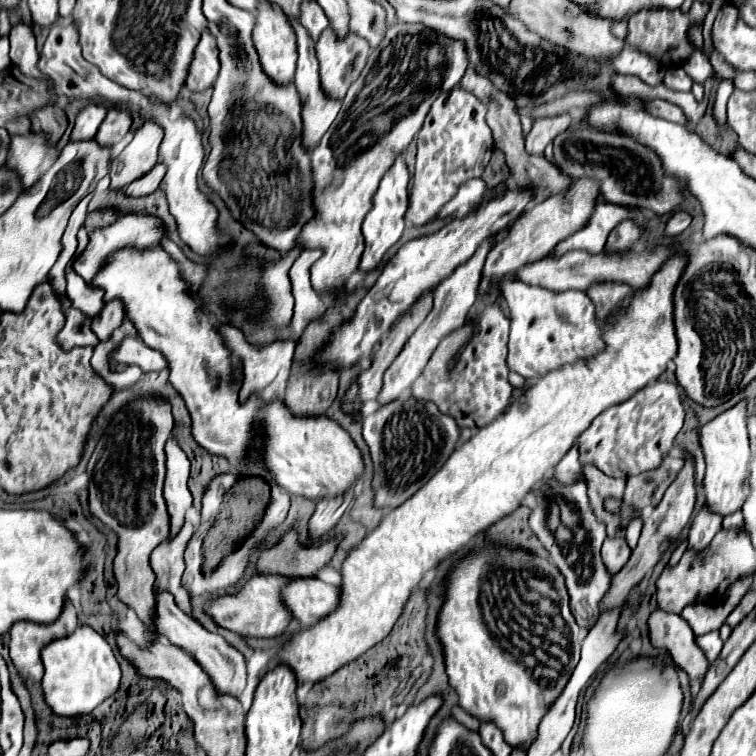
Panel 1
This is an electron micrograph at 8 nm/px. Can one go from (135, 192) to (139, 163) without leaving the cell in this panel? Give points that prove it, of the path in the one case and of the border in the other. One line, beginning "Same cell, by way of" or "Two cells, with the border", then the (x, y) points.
Two cells, with the border (125, 188), (134, 180), (149, 174), (150, 170), (154, 169), (154, 166), (161, 163)

